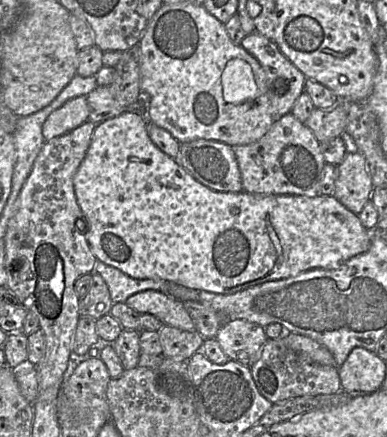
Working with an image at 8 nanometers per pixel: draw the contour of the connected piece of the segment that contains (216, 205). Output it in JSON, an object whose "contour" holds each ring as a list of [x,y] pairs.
{"contour":[[[131,109],[96,125],[90,146],[73,179],[78,205],[83,211],[88,229],[86,239],[96,258],[114,266],[132,278],[155,279],[175,282],[196,290],[206,290],[218,294],[232,294],[269,280],[296,276],[313,268],[336,269],[349,258],[365,252],[370,246],[370,230],[366,229],[358,215],[348,210],[332,195],[261,195],[246,191],[239,193],[221,192],[210,189],[196,180],[175,159],[160,150],[147,133],[148,119],[144,110]]]}

